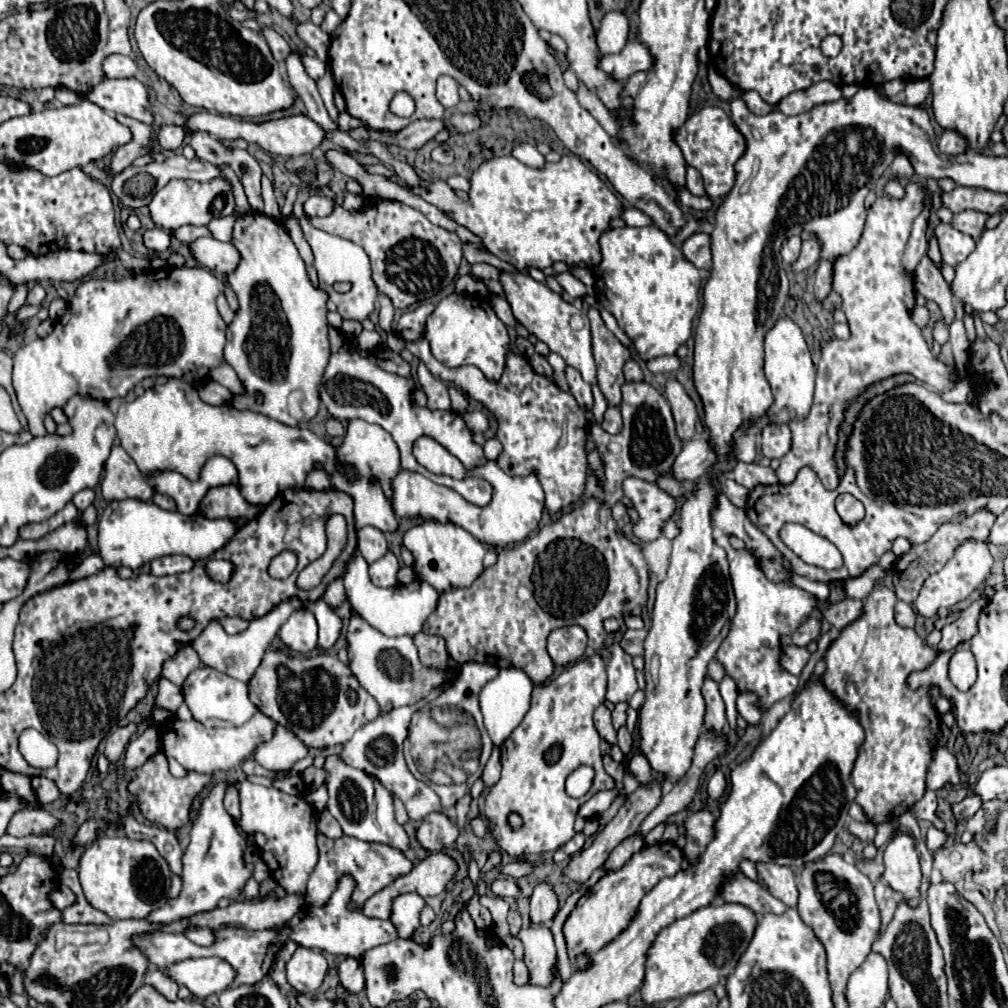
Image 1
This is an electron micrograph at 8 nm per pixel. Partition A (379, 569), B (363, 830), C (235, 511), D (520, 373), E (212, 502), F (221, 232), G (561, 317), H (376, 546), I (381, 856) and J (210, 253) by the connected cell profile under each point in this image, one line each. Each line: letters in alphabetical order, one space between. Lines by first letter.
A
B
C E
D
F
G
H
I
J

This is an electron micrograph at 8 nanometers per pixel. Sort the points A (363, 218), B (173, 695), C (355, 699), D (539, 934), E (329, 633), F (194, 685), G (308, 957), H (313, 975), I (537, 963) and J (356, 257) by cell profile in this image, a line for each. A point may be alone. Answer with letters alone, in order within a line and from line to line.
A
B
C
D I
E
F
G H
J

